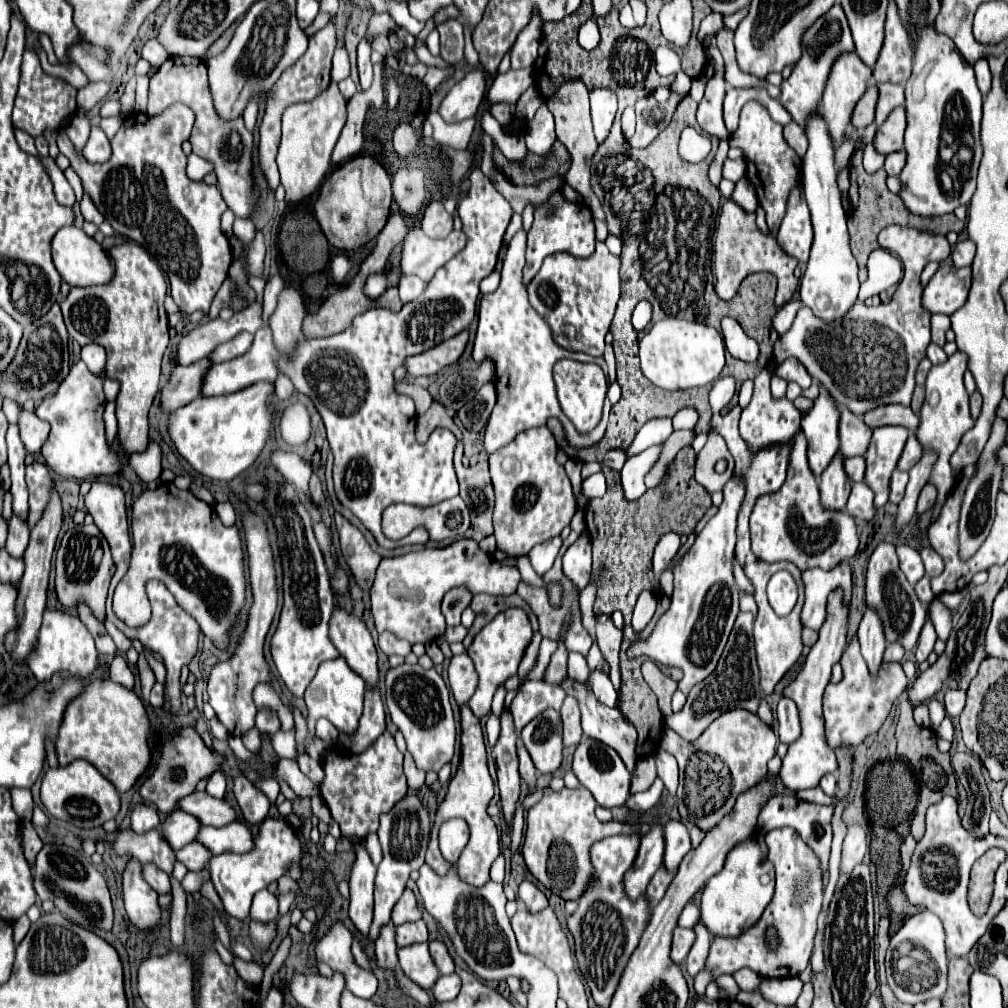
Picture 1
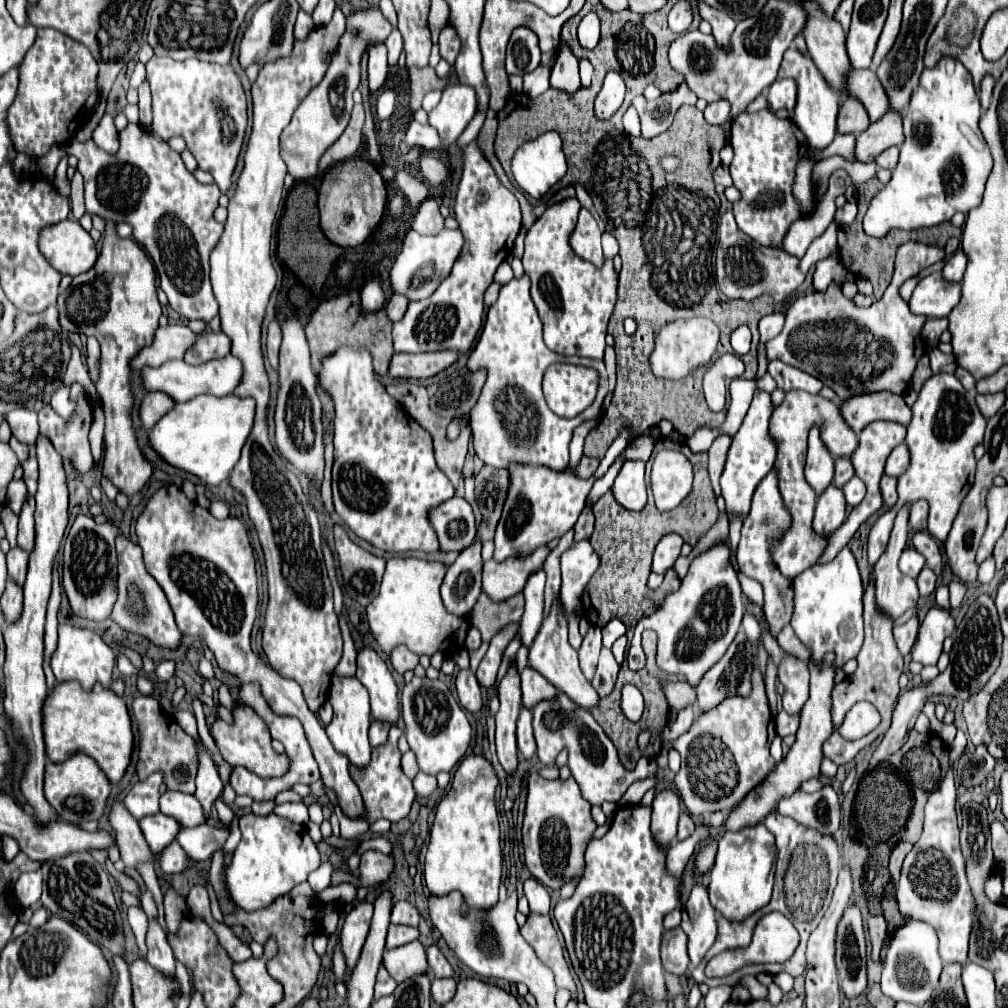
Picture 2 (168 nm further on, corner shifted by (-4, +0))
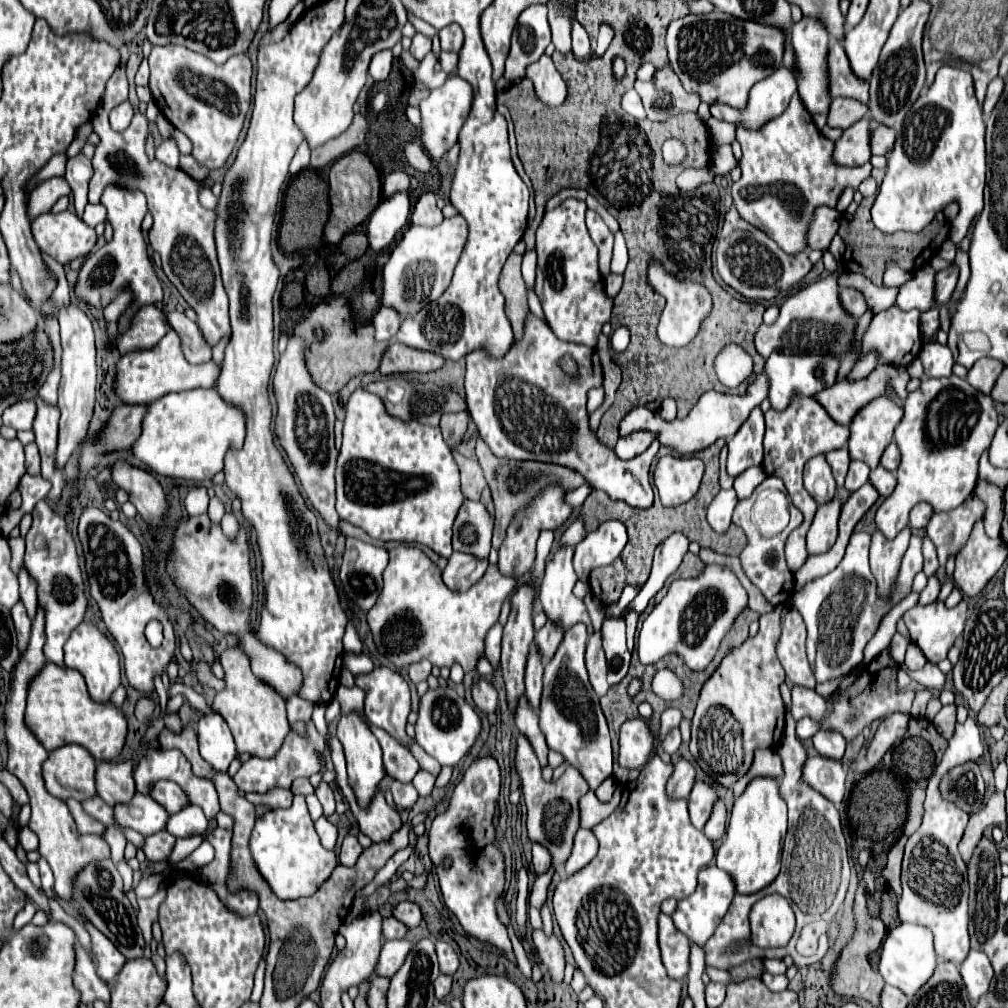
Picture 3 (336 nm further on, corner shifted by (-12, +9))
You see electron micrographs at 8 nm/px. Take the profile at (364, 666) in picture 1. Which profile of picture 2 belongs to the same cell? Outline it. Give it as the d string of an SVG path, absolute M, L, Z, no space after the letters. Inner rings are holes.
M372 648L358 652L356 678L370 694L370 720L396 724L400 716L398 688L386 662Z

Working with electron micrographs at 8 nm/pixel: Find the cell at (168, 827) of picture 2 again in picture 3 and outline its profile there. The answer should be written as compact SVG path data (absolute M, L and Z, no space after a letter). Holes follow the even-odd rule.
M136 793L128 805L114 807L114 817L118 825L130 827L146 837L146 835L154 835L154 831L166 829L166 819L170 815L158 801Z

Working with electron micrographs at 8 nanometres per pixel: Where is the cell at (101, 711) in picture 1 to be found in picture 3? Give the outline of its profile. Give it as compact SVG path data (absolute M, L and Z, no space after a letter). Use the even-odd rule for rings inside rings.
M46 663L28 689L26 725L38 737L38 741L54 751L58 747L76 743L86 747L96 761L116 761L126 743L126 715L114 703L96 703L84 683L80 671Z

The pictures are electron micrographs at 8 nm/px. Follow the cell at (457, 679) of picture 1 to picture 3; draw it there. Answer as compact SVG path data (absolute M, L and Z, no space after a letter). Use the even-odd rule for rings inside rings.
M478 679L472 685L472 699L476 703L476 707L484 713L492 713L496 711L498 705L498 693L494 689L492 683L488 683L486 679Z

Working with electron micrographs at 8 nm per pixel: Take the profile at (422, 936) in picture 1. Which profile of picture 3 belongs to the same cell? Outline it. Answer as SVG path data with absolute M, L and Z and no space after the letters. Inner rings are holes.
M390 915L390 917L384 917L384 921L382 921L382 933L386 939L402 939L402 937L406 937L408 927L404 923L398 923L398 919L394 919Z

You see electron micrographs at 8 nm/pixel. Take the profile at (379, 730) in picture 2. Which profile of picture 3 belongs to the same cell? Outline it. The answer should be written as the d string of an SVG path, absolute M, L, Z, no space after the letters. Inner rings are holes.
M412 743L412 745L410 745L410 751L412 751L412 755L416 757L416 761L418 761L420 769L424 769L424 771L432 771L434 775L438 775L438 773L440 773L440 763L438 763L438 761L434 761L430 755L426 755L426 753L422 751L422 747L420 747L420 745Z

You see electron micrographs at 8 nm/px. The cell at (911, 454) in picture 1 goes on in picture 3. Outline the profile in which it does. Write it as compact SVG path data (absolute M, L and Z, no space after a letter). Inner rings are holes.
M890 443L882 455L882 461L880 465L888 471L896 471L898 469L898 445L896 443Z

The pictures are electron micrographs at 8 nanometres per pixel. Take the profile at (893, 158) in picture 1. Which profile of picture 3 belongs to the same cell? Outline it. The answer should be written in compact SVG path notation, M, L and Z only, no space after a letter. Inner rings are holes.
M878 125L872 133L872 153L874 155L888 155L894 149L894 139L896 139L896 131L890 127L882 127Z

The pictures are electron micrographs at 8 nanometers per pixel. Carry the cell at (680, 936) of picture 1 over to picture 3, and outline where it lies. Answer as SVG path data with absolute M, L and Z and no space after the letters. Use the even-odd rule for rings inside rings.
M660 913L658 941L662 951L662 963L672 979L684 979L690 971L690 941L676 927L672 917Z

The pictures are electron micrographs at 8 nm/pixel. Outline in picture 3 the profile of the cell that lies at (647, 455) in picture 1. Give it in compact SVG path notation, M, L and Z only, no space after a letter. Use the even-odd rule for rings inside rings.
M532 311L524 319L524 335L522 339L514 341L510 351L502 357L492 357L484 349L472 351L466 357L466 401L468 401L468 411L472 421L478 427L480 437L486 441L486 445L492 449L494 455L502 459L518 459L518 461L544 461L544 463L556 463L556 465L566 465L572 469L578 469L588 483L592 483L594 489L606 491L612 499L626 501L632 507L646 509L654 501L652 485L650 485L650 465L652 459L660 447L658 441L654 441L644 453L640 453L634 459L622 461L614 455L614 451L608 451L602 447L596 439L596 435L590 433L588 427L588 413L586 413L586 395L594 387L602 387L604 375L602 375L602 365L598 359L598 353L592 347L586 345L576 345L576 343L566 343L560 341L548 323L540 317L536 317ZM564 353L570 353L578 361L580 369L580 379L572 381L568 379L558 367L556 359Z

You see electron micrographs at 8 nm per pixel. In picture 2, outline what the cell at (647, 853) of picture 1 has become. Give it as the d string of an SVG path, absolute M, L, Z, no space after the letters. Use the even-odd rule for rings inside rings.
M660 790L652 802L652 832L654 838L668 846L676 838L676 826L680 816L680 796L676 790Z

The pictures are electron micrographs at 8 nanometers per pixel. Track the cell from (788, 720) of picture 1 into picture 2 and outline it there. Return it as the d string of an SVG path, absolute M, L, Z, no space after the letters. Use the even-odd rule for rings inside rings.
M786 654L778 664L778 680L784 686L782 704L784 704L784 710L790 714L800 712L800 708L808 700L806 668L808 668L808 662L792 654Z

